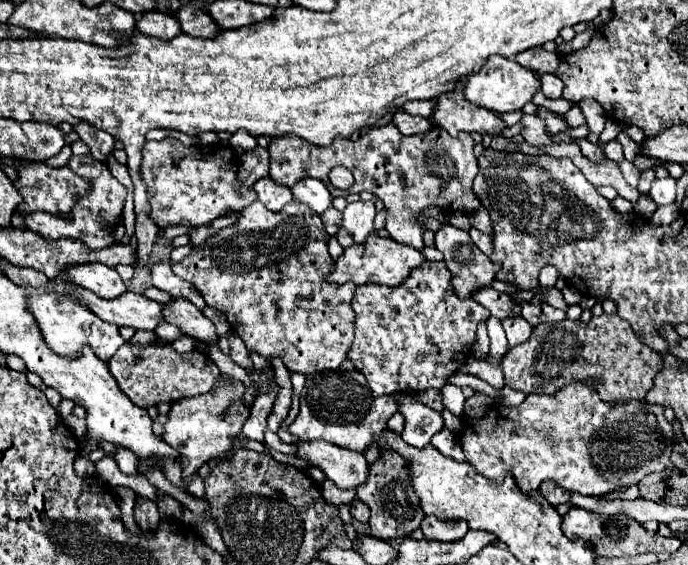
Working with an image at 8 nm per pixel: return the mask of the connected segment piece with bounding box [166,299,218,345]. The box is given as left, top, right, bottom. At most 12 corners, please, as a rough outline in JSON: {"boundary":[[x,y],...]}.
{"boundary":[[190,301],[166,305],[166,321],[204,343],[218,343],[214,323]]}

